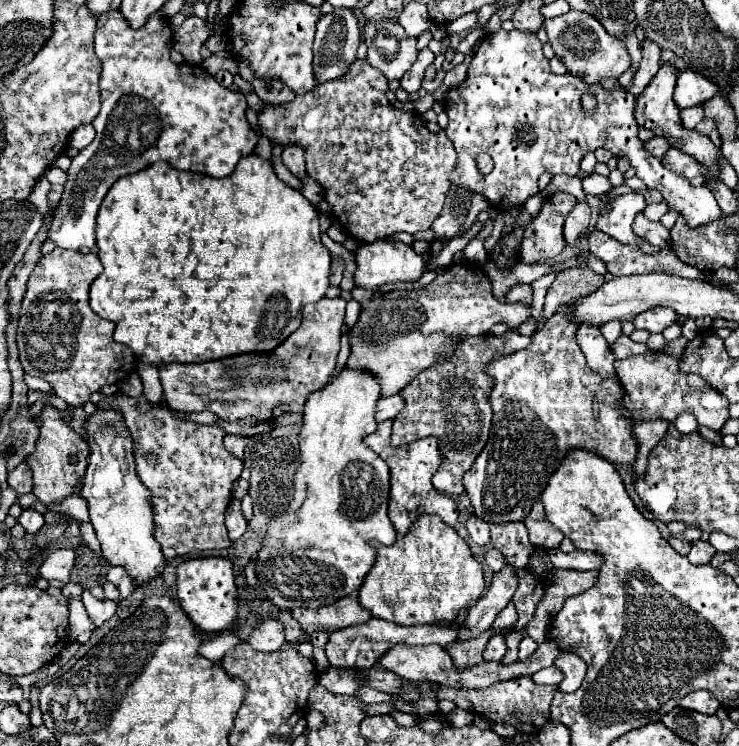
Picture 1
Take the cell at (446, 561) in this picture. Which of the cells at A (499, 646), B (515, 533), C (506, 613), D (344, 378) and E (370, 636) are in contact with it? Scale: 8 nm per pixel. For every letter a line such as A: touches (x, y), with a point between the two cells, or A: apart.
A: apart
B: apart
C: apart
D: touches (375, 556)
E: touches (413, 624)

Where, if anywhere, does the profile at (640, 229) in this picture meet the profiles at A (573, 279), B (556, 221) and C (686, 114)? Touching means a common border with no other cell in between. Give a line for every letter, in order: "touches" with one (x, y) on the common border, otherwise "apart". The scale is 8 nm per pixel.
A: apart
B: apart
C: apart

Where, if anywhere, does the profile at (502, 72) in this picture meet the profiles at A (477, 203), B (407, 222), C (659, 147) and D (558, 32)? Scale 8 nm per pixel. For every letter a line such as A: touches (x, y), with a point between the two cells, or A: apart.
A: touches (485, 198)
B: touches (456, 155)
C: touches (649, 152)
D: touches (582, 80)

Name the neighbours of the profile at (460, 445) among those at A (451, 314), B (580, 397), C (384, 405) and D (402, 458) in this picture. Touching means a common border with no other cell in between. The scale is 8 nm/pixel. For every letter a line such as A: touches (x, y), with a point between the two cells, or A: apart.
A: touches (442, 357)
B: touches (491, 409)
C: touches (403, 406)
D: touches (440, 454)

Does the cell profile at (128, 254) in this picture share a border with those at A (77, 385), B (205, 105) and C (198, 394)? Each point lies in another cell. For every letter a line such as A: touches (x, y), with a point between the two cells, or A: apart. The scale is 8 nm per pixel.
A: touches (103, 317)
B: touches (171, 167)
C: touches (251, 352)

